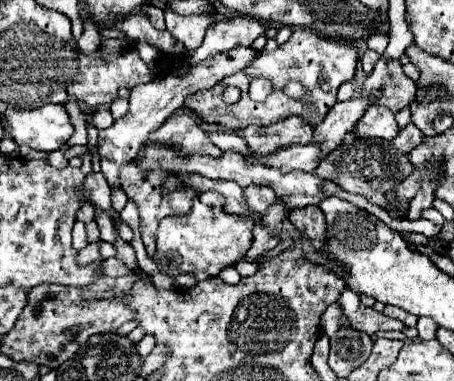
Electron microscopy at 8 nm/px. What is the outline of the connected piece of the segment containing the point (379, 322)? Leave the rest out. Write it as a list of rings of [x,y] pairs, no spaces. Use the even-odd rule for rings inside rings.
[[[345,289],[339,297],[339,303],[343,307],[343,313],[349,317],[351,327],[357,331],[363,331],[367,335],[375,335],[379,331],[387,331],[387,329],[403,329],[405,325],[397,319],[391,319],[379,311],[375,311],[373,307],[365,307],[359,301],[359,295],[353,293],[351,289]]]

